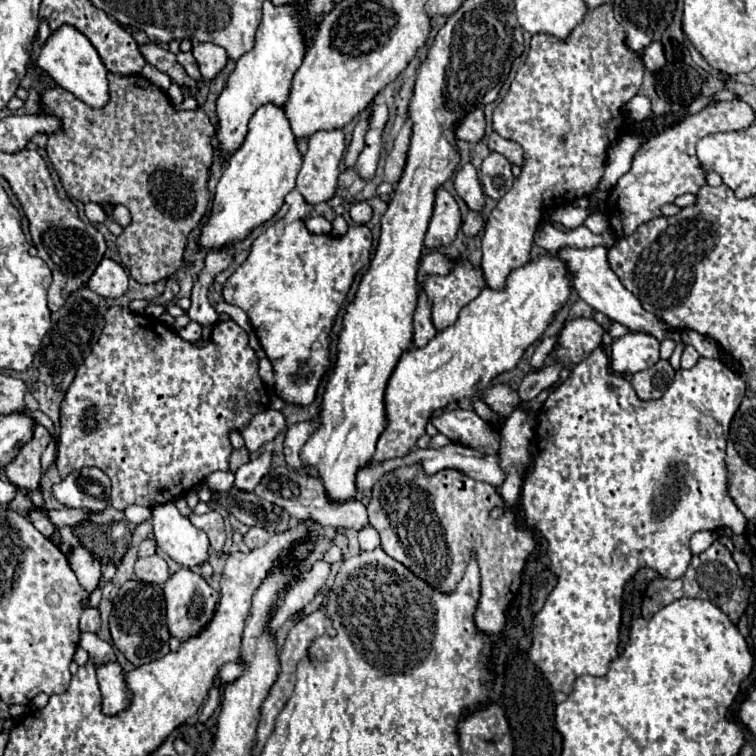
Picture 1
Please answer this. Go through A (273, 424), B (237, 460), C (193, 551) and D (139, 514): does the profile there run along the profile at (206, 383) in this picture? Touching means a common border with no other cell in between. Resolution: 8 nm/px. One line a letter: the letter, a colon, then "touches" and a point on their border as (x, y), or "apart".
A: touches (252, 417)
B: touches (229, 460)
C: touches (161, 503)
D: touches (138, 505)

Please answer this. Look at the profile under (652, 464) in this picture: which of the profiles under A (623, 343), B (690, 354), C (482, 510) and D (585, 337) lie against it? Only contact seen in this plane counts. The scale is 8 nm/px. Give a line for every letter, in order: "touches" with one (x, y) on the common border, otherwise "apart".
A: touches (611, 366)
B: touches (691, 367)
C: touches (526, 526)
D: touches (587, 355)

